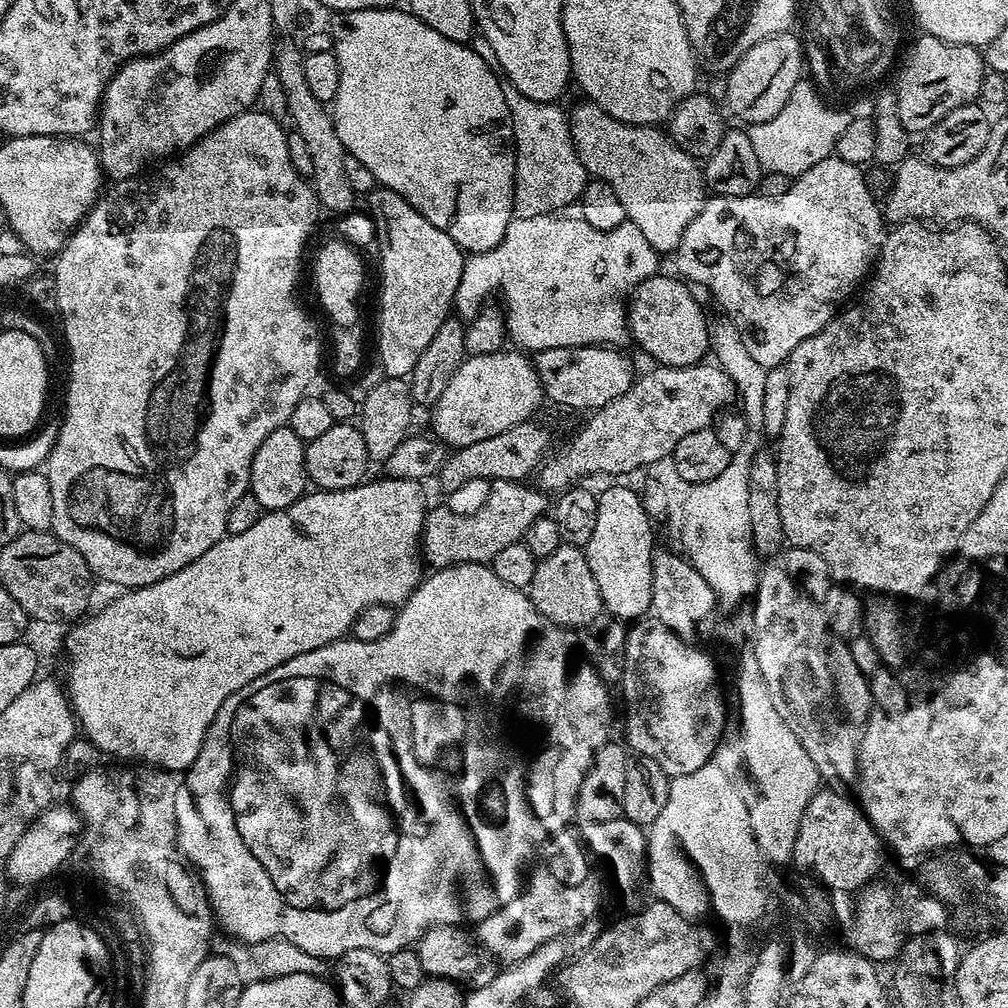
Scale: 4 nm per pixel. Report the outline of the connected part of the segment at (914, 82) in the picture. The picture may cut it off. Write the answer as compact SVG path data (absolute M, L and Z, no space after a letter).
M927 34L908 52L908 61L904 64L896 80L899 91L898 118L906 126L909 134L923 134L930 126L942 122L950 110L958 106L971 104L980 95L982 78L986 71L981 49L975 44L951 44Z

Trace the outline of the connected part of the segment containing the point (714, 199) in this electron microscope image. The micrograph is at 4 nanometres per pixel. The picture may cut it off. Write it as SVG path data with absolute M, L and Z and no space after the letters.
M833 154L827 156L822 162L810 166L810 170L806 170L801 176L795 177L790 190L786 190L786 194L782 194L776 200L771 200L759 194L751 196L709 195L704 201L698 218L694 218L694 222L690 222L690 226L686 226L686 234L682 234L682 242L676 247L674 253L677 268L675 271L685 281L691 282L693 285L701 284L716 299L717 306L724 311L721 313L731 320L732 325L743 334L744 341L746 341L746 350L750 350L750 355L758 361L758 366L770 369L783 365L789 354L794 350L794 346L798 346L798 342L806 342L806 338L818 334L818 330L826 327L833 316L836 315L838 306L843 305L849 299L847 296L856 287L859 289L862 281L869 275L870 265L875 261L880 247L884 245L886 235L884 224L886 225L886 220L882 215L881 205L878 200L876 204L871 190L868 189L867 182L864 181L864 176L860 172L863 171L857 165L846 162L840 156Z

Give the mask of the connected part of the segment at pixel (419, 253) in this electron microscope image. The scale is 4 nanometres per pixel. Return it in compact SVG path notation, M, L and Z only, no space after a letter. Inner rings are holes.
M378 186L367 193L366 200L366 212L376 227L375 243L380 246L380 333L376 336L376 352L385 377L408 378L438 328L453 311L466 256L450 234L438 230L434 222L426 222L426 218L394 190Z

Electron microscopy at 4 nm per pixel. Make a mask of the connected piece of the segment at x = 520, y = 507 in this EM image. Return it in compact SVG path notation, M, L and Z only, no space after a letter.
M515 480L491 481L488 497L477 506L476 512L455 512L452 508L427 509L424 517L424 531L422 533L422 556L425 561L432 563L433 569L446 568L449 564L488 564L506 546L524 539L526 530L538 522L540 516L545 515L550 508L550 500L539 487L528 482Z

